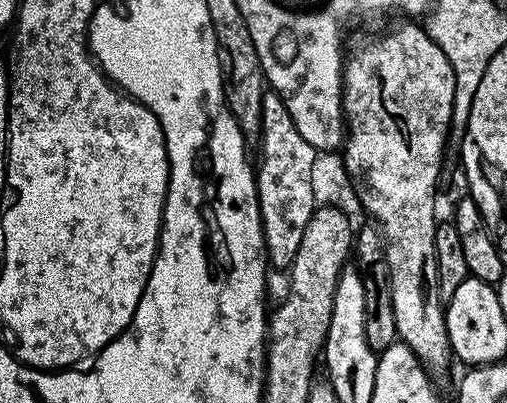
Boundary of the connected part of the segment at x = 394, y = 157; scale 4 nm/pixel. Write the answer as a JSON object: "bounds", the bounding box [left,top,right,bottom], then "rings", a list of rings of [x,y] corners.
{"bounds":[342,19,454,374],"rings":[[[412,19],[401,22],[386,30],[384,37],[376,37],[347,54],[342,94],[342,117],[346,122],[342,156],[364,213],[375,222],[384,239],[397,338],[414,351],[425,369],[436,374],[454,361],[444,322],[445,306],[440,304],[440,276],[436,273],[436,180],[452,127],[454,67],[450,67],[450,59],[442,55],[442,47],[430,39],[423,24]]]}

